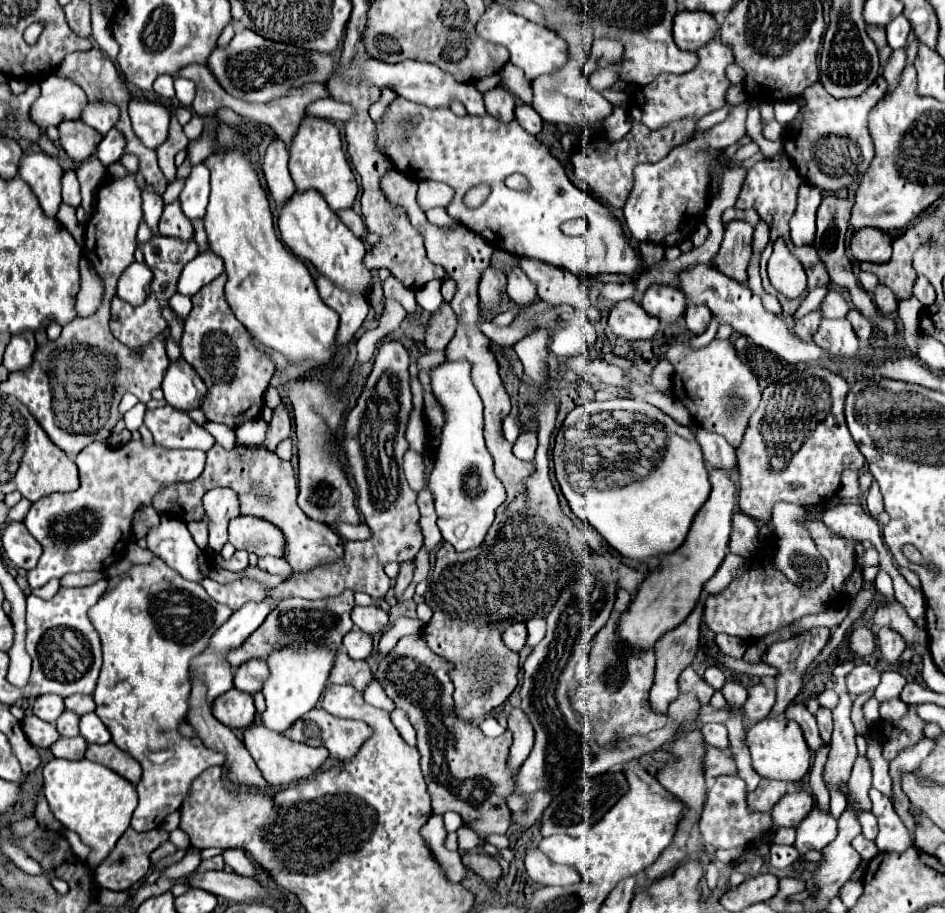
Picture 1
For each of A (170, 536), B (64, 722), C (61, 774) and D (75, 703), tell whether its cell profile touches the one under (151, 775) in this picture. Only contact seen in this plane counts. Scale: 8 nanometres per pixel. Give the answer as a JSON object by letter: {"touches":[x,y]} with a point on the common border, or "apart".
{"A":{"touches":[176,571]},"B":"apart","C":{"touches":[136,805]},"D":{"touches":[94,702]}}

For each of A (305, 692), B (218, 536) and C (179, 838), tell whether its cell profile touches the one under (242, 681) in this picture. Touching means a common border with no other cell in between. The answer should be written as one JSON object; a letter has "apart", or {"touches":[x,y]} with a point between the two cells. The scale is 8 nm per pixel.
{"A":{"touches":[268,673]},"B":"apart","C":"apart"}

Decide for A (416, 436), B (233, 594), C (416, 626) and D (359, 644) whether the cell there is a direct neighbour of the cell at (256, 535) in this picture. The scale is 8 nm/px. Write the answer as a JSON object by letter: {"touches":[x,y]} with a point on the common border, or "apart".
{"A":"apart","B":"apart","C":"apart","D":"apart"}

